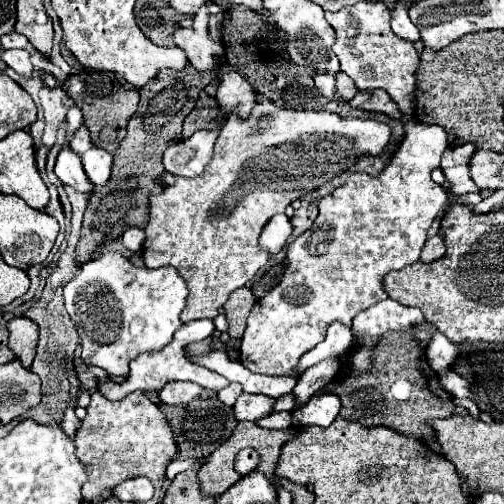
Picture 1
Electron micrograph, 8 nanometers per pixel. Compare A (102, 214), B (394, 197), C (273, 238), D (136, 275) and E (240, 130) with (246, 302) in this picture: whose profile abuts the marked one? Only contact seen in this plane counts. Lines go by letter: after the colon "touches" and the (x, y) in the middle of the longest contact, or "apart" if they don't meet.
A: apart
B: touches (247, 319)
C: apart
D: apart
E: touches (233, 291)

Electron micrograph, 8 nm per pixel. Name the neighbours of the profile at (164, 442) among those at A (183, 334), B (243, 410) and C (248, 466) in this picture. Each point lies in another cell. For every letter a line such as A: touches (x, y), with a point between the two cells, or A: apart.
A: touches (120, 398)
B: apart
C: apart

